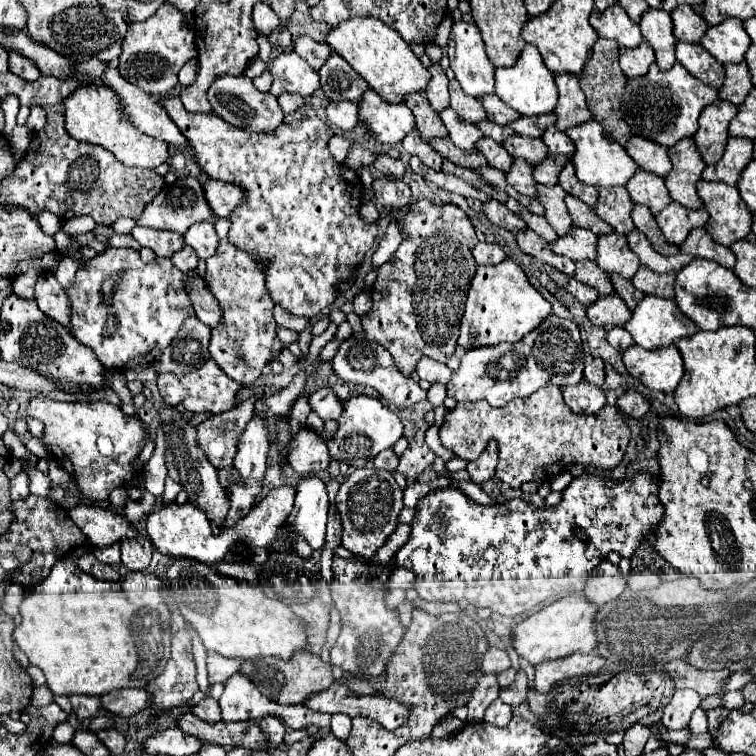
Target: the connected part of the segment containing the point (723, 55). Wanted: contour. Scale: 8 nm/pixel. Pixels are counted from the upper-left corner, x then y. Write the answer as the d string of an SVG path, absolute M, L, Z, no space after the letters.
M726 19L720 25L708 27L706 35L700 41L712 57L716 57L722 65L740 63L750 47L748 33L744 31L744 23L740 19Z

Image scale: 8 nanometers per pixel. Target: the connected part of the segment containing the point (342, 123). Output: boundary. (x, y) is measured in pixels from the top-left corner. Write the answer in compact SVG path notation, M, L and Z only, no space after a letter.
M347 100L330 102L326 107L326 115L333 125L350 131L358 123L358 104Z

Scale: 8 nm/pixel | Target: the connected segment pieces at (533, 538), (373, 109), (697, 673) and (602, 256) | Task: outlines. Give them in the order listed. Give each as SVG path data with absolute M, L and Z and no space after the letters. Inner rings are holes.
M644 473L616 483L596 475L580 475L564 489L564 497L558 505L542 509L532 507L532 503L524 499L482 507L456 487L434 489L418 501L410 537L406 545L396 551L394 561L398 567L416 575L414 589L418 597L426 601L458 603L460 599L466 599L474 607L488 607L494 613L516 617L538 609L548 599L552 601L568 593L582 593L592 567L596 567L598 561L604 561L608 553L618 551L622 557L632 557L640 539L662 519L664 507L660 507L660 501L656 499L656 487L658 481ZM574 525L586 533L586 541L572 535Z
M372 89L362 95L360 121L368 127L370 135L384 145L398 145L408 133L416 129L414 115L404 103L386 103Z
M668 661L664 663L664 671L674 679L676 689L694 689L700 697L708 695L720 695L724 679L730 675L728 669L712 671L712 669L696 669L686 661Z
M610 233L598 239L598 257L596 263L606 273L620 273L626 279L632 279L640 267L640 259L628 247L626 235Z

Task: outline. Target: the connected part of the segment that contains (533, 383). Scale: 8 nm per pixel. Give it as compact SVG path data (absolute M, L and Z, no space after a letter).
M552 313L518 343L498 343L492 347L468 349L446 387L448 397L454 397L456 401L486 399L492 407L504 407L516 397L530 397L544 385L576 385L582 379L582 371L584 351L578 325Z

